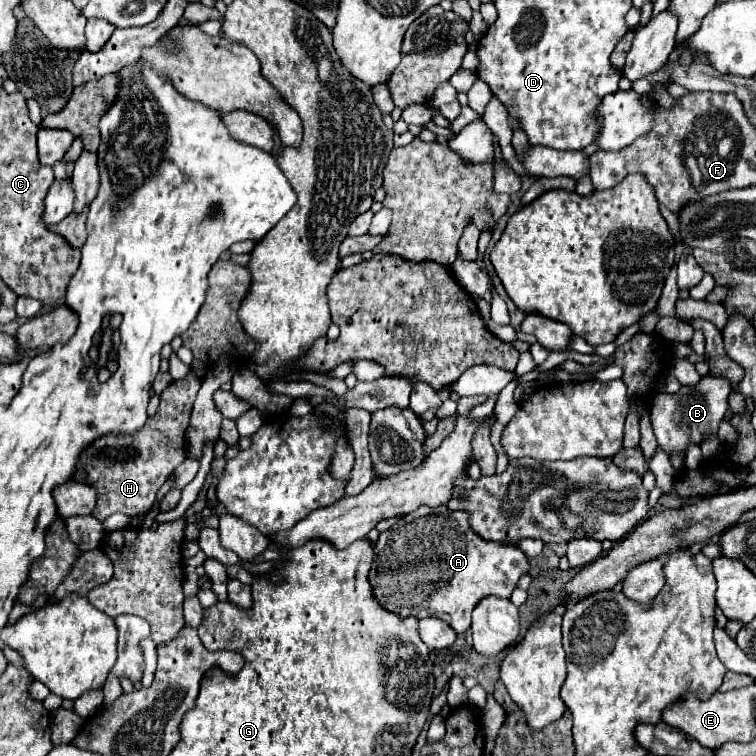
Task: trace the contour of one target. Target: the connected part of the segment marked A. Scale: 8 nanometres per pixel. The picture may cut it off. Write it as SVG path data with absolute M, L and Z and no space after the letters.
M441 505L419 507L417 511L403 515L391 529L379 533L369 581L373 583L373 593L387 611L397 613L399 617L437 617L447 621L457 633L465 633L471 627L473 607L487 595L509 597L519 577L527 571L529 561L517 545L481 539L469 527L469 511L449 511L447 505Z

